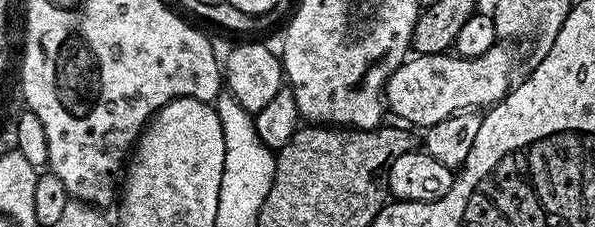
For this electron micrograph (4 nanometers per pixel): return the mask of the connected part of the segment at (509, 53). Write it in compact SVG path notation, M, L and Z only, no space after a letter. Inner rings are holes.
M493 44L485 55L476 57L460 57L450 52L408 56L387 80L386 108L390 112L392 109L400 117L398 120L408 126L430 127L456 113L483 111L496 105L513 85L511 72L515 69L515 53L507 45L510 44Z

